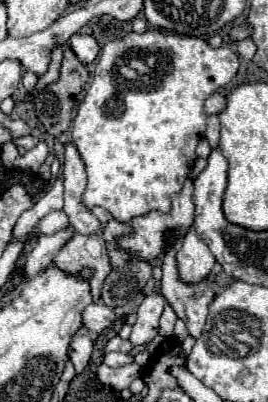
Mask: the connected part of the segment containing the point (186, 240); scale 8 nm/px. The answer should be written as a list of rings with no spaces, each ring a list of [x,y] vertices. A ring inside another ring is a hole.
[[[193,226],[181,238],[181,244],[177,248],[177,262],[181,280],[189,284],[201,282],[215,264],[215,256],[209,252],[209,246],[195,234]]]

